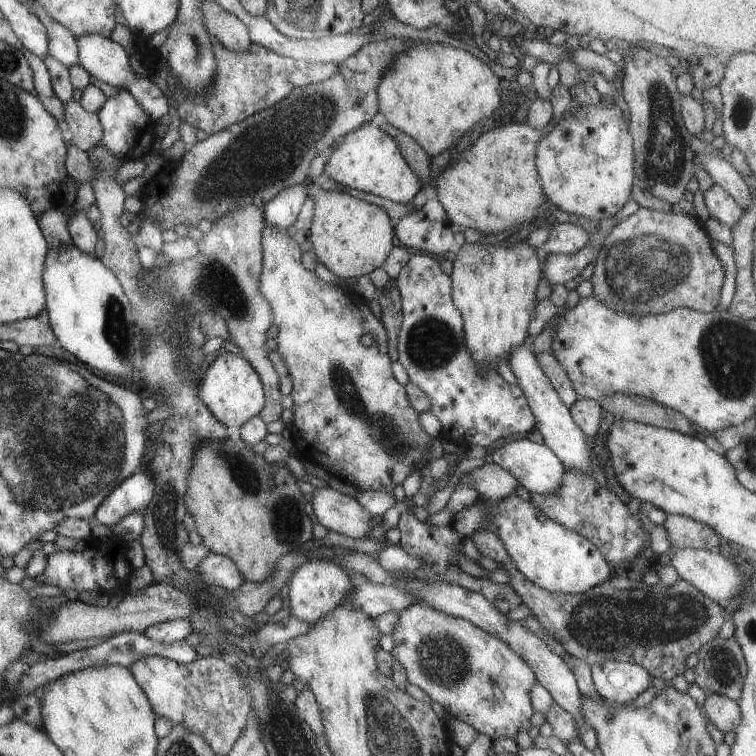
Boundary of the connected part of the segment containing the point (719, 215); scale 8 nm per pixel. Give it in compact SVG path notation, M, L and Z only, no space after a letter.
M714 183L704 195L709 218L713 218L716 222L731 229L738 224L743 210L720 184Z

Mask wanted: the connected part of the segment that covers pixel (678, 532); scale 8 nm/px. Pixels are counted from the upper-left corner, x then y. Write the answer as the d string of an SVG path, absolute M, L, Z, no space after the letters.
M668 515L664 526L670 538L671 553L682 548L715 550L720 546L720 536L712 528L688 516Z

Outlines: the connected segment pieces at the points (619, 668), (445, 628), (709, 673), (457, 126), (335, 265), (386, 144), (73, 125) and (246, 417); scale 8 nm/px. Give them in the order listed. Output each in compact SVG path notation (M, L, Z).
M605 660L591 668L599 695L618 705L634 702L653 680L646 668L628 661Z
M414 603L399 612L398 622L391 635L394 643L391 655L406 670L408 682L419 687L452 716L493 740L509 738L516 741L518 733L528 733L532 717L530 689L536 678L530 664L518 652L514 652L510 644L498 640L468 620L438 612L432 606L420 603Z
M720 637L706 642L697 652L698 663L693 668L696 674L695 683L707 694L719 694L738 702L742 696L743 684L748 676L748 664L736 637L722 640Z
M408 39L408 50L398 54L394 64L386 70L376 86L379 112L386 120L411 136L434 158L452 146L452 142L462 137L470 128L482 120L491 120L493 112L500 106L498 76L482 60L460 48L432 42L416 42Z
M321 180L310 182L307 191L314 202L312 223L307 231L308 238L319 262L332 274L349 283L354 283L360 276L382 267L395 247L395 232L386 210L346 193L323 190Z
M370 122L360 124L358 128L344 134L336 143L338 144L334 146L332 154L328 156L321 180L332 179L342 186L372 192L376 196L403 203L412 200L412 196L416 196L422 189L420 176L408 166L394 138L379 126Z
M75 99L64 104L64 120L72 132L72 143L84 151L94 148L102 140L104 130L98 114L84 110Z
M226 351L208 366L200 386L200 400L225 427L240 428L262 412L265 392L262 380L250 362L242 354Z

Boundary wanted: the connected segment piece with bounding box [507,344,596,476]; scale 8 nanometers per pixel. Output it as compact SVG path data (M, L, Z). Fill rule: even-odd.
M520 344L520 346L516 346L510 352L507 360L512 372L516 376L518 386L522 389L534 413L536 419L535 428L542 433L545 444L560 458L565 468L576 470L578 474L593 476L596 458L592 454L592 446L588 444L588 440L586 440L587 436L582 432L582 429L578 428L578 425L574 422L568 406L562 402L562 399L558 396L558 392L556 392L556 389L552 386L550 380L548 380L546 373L539 365L535 352L532 348Z

